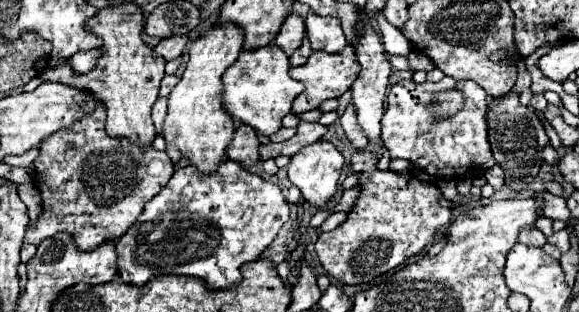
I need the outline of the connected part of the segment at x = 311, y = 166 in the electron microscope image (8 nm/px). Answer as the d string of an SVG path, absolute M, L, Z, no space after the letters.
M315 141L307 147L303 147L299 153L295 153L289 161L289 181L299 187L301 195L307 199L307 203L315 207L325 207L327 203L335 201L335 193L339 191L339 177L343 169L343 155L337 151L337 147L331 141Z

